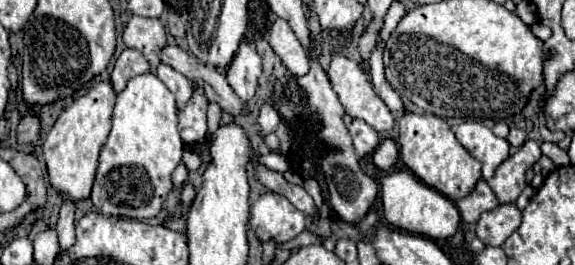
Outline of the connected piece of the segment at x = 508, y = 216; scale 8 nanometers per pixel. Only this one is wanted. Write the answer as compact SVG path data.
M500 205L482 213L476 235L484 245L500 247L520 227L520 211L516 205Z

